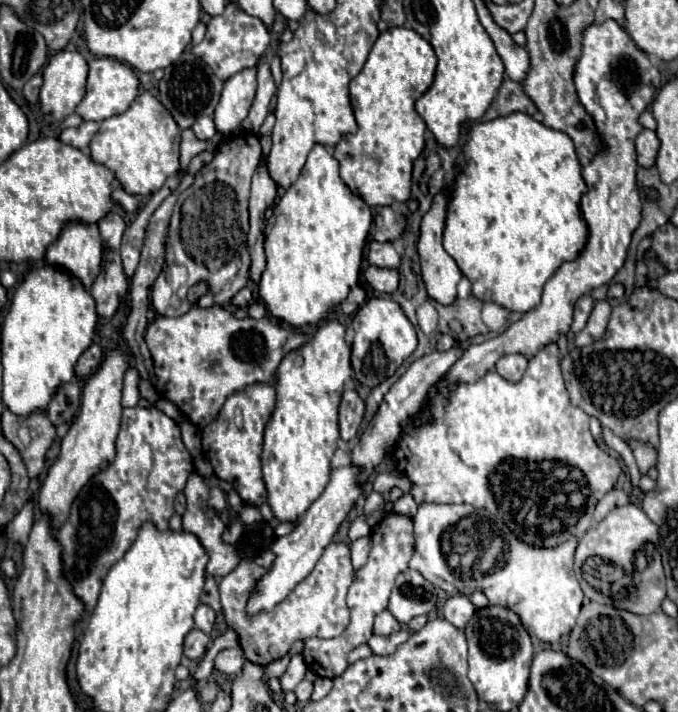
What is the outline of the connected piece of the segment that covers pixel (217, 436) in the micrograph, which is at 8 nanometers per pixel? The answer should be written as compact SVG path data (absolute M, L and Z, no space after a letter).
M265 382L259 386L247 386L245 390L239 390L233 396L229 396L219 416L201 432L203 452L215 468L215 476L225 482L233 482L233 488L249 506L261 506L267 500L265 484L261 480L261 448L263 430L273 412L273 404L275 404L273 384Z

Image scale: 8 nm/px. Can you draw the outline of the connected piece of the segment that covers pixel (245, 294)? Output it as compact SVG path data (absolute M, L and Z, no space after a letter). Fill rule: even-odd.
M243 288L243 290L239 290L237 294L235 294L235 298L233 298L233 306L237 306L237 308L245 308L245 306L249 306L251 304L251 300L253 300L253 294L251 294L251 290L249 288Z

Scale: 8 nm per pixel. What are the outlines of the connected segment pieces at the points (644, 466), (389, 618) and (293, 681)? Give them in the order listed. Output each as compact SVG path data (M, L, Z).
M629 438L627 440L627 446L633 450L633 456L637 458L637 466L639 466L639 470L641 470L641 474L647 474L647 470L655 464L655 456L657 456L657 450L655 448L651 448L649 444L645 444L645 442L641 442L641 440L635 440L635 438Z
M383 610L377 618L375 618L375 628L373 628L373 634L379 634L379 636L391 636L393 632L397 632L401 626L399 622L393 618L393 614L389 610Z
M301 654L293 656L293 658L291 658L291 664L289 664L287 672L285 672L285 676L281 678L283 690L293 690L293 688L305 678L305 672L307 672L307 666L305 666L305 662L303 662L303 656L301 656Z

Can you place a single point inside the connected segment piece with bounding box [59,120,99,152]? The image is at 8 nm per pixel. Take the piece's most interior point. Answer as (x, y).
(79, 137)

